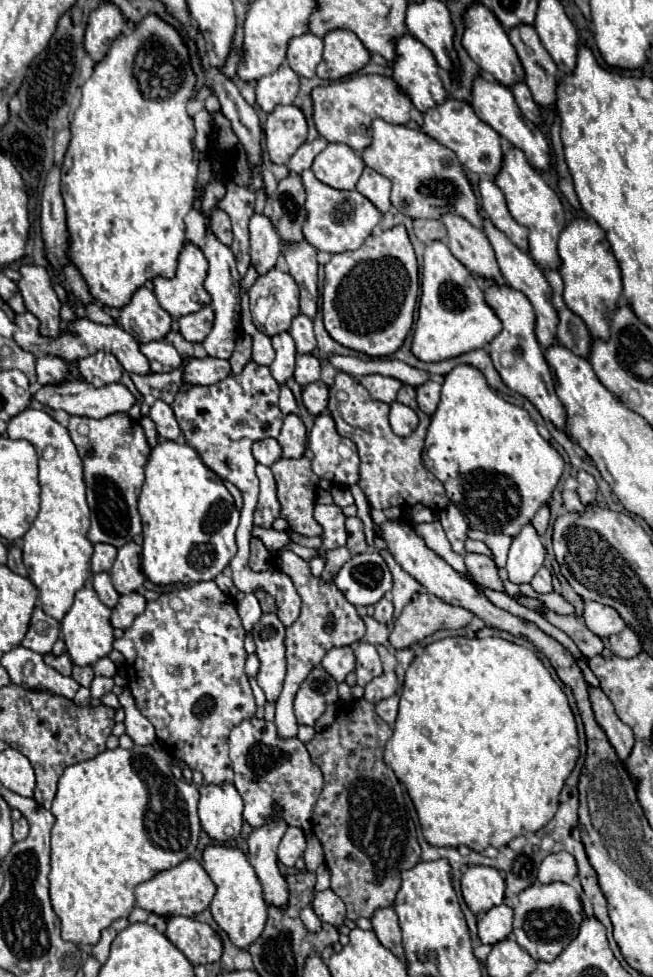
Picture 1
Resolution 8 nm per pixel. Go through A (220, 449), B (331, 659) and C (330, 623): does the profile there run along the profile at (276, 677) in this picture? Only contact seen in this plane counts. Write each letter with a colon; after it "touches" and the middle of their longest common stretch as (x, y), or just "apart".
A: touches (280, 621)
B: apart
C: touches (285, 665)

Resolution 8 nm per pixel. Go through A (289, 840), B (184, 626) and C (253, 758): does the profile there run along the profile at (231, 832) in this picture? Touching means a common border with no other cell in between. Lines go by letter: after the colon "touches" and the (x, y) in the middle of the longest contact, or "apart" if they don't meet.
A: apart
B: touches (218, 784)
C: touches (242, 800)

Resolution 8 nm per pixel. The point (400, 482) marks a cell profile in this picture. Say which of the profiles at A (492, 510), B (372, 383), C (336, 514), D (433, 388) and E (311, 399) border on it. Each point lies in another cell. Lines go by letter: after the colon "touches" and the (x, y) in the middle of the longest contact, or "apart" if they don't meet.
A: touches (427, 468)
B: touches (371, 396)
C: apart
D: touches (418, 405)
E: touches (328, 399)

